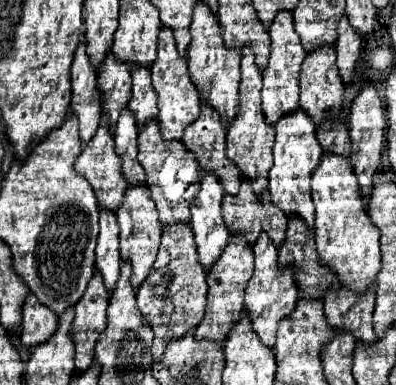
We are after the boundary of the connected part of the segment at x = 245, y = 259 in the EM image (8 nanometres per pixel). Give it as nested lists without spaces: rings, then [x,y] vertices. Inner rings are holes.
[[[233,233],[227,247],[221,253],[221,257],[215,261],[215,265],[207,273],[207,285],[209,285],[207,309],[205,309],[203,321],[195,329],[195,337],[213,339],[219,343],[227,337],[233,323],[241,317],[245,287],[247,287],[247,281],[251,279],[251,275],[253,275],[253,251],[241,233]]]

